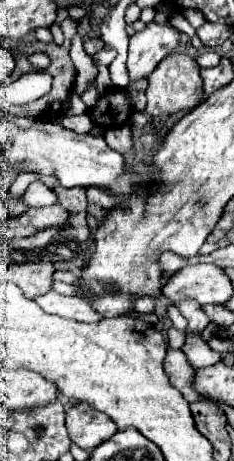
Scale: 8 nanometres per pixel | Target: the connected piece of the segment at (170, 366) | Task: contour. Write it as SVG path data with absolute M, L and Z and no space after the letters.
M168 349L168 355L164 359L164 371L170 377L170 383L182 391L184 399L188 403L198 403L204 401L202 393L194 389L194 369L188 365L186 355L182 351Z

